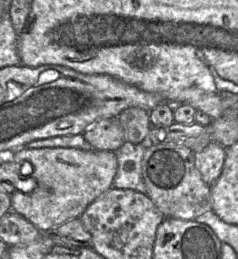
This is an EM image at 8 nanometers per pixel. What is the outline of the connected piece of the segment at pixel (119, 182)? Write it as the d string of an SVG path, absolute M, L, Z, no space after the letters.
M125 142L115 151L118 169L112 186L117 189L132 189L147 195L142 176L142 160L147 145Z

